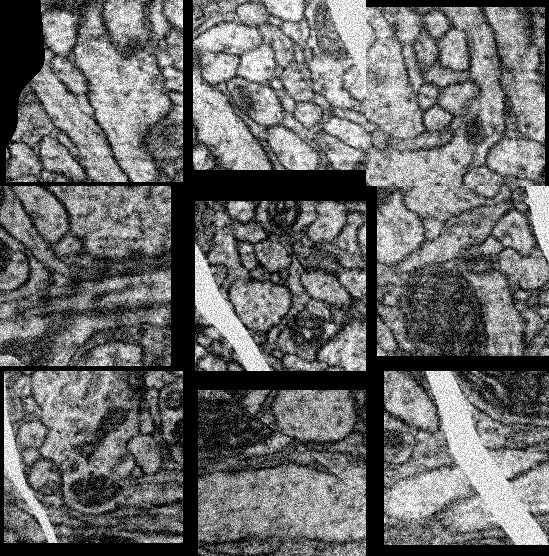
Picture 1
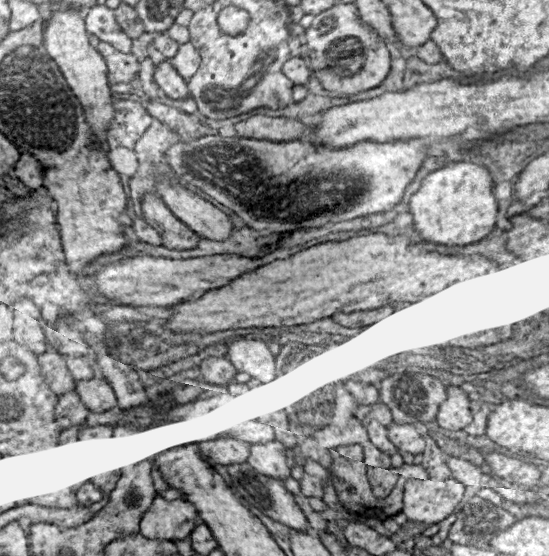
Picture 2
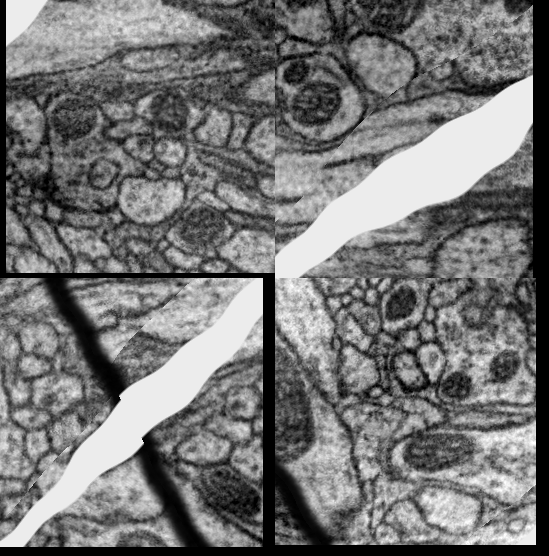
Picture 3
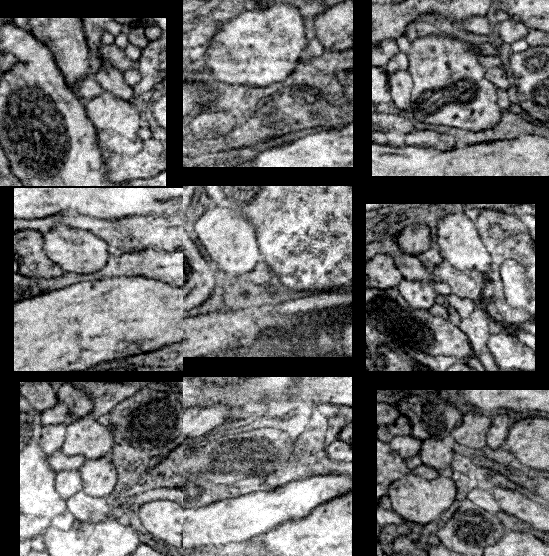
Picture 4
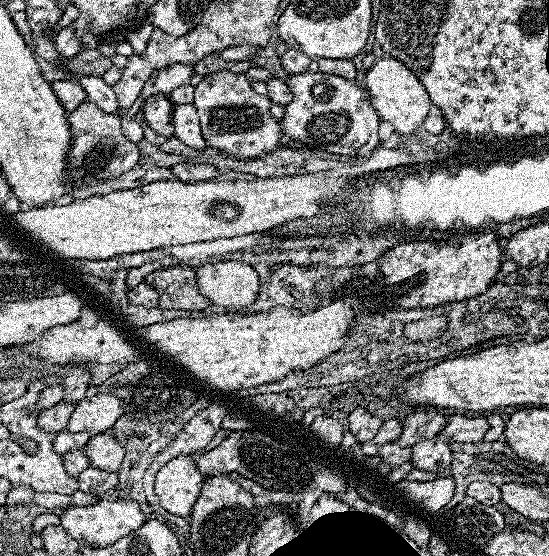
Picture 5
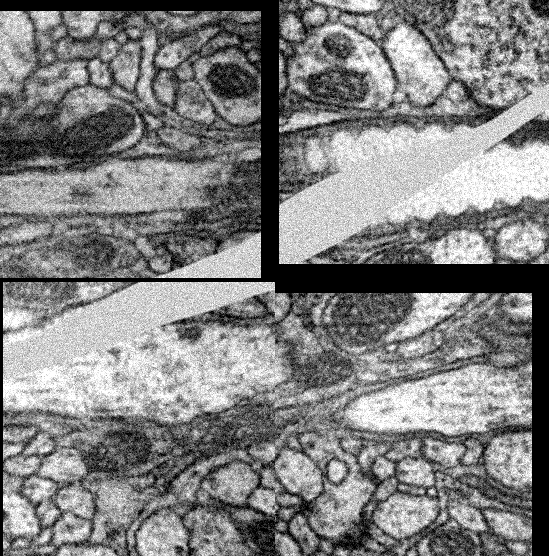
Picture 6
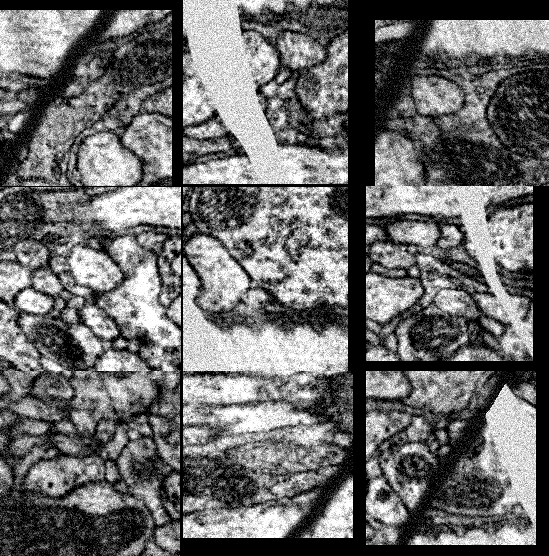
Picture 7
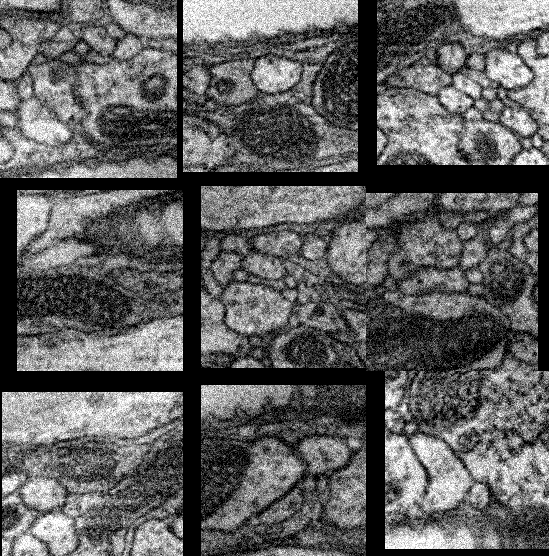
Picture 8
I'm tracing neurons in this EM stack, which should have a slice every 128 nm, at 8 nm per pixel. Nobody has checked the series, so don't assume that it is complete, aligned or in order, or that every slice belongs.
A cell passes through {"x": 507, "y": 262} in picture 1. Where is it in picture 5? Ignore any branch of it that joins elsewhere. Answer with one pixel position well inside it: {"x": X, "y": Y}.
{"x": 109, "y": 156}

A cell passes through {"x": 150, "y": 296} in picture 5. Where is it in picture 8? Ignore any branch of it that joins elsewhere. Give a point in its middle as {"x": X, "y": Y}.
{"x": 197, "y": 80}

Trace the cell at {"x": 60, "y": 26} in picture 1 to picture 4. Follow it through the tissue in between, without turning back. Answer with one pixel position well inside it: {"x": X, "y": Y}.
{"x": 191, "y": 423}

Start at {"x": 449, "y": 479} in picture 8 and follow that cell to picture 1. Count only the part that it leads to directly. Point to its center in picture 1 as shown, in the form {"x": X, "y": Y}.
{"x": 47, "y": 211}

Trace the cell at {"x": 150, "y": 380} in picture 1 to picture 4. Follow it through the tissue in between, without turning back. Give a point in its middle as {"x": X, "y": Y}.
{"x": 536, "y": 39}

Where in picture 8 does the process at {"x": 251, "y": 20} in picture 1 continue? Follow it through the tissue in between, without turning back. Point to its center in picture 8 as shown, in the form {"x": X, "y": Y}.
{"x": 453, "y": 57}

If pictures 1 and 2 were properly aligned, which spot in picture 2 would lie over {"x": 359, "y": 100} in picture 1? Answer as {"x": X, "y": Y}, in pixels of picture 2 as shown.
{"x": 376, "y": 499}

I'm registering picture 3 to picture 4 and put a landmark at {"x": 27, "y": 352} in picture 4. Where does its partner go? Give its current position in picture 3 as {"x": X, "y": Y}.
{"x": 168, "y": 325}

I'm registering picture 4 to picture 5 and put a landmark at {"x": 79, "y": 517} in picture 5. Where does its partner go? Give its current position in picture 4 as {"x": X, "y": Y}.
{"x": 70, "y": 549}

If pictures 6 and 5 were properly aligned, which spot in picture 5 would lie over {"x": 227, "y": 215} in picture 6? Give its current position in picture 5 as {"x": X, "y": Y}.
{"x": 222, "y": 251}

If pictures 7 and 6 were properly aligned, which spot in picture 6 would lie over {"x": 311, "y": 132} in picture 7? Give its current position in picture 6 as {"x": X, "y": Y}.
{"x": 499, "y": 356}

